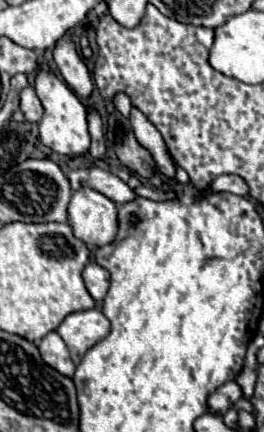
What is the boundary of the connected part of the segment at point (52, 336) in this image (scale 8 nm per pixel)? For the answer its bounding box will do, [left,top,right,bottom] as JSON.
[39,331,75,377]

